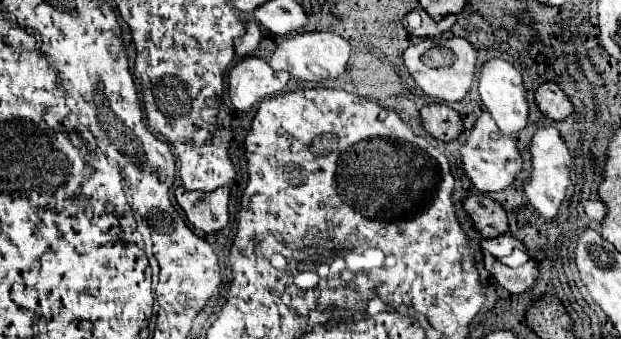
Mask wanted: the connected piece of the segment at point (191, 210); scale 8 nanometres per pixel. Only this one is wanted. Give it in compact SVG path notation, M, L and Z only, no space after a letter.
M219 187L219 191L203 193L185 193L185 201L181 209L185 211L189 223L201 233L217 233L229 223L229 187Z

